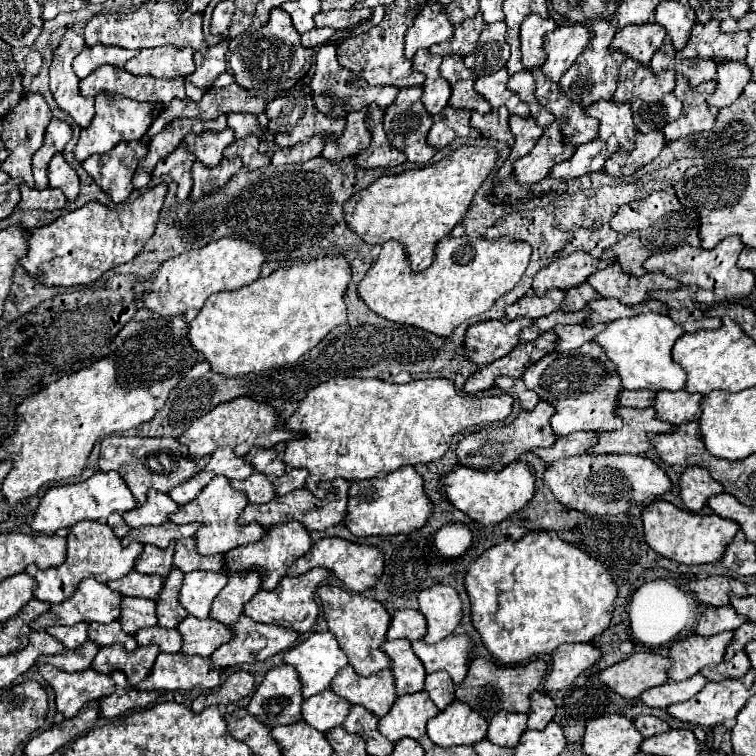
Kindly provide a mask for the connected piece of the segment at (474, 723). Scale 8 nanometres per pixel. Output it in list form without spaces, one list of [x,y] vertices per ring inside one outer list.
[[[453,700],[449,708],[427,722],[427,736],[437,746],[475,744],[487,736],[487,720],[477,716],[467,704]]]

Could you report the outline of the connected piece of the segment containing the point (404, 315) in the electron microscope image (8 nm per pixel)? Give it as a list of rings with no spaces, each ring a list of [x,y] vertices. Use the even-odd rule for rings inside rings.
[[[447,236],[437,244],[435,262],[423,272],[413,272],[405,260],[405,248],[397,242],[385,242],[379,258],[359,282],[359,296],[373,312],[387,320],[411,324],[437,336],[449,336],[467,318],[489,310],[497,298],[521,280],[531,252],[531,246],[521,240]]]

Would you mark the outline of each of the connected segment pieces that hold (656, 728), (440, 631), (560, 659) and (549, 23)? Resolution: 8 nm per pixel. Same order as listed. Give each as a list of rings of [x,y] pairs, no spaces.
[[[637,716],[637,718],[633,720],[633,724],[635,724],[635,728],[643,734],[643,738],[651,738],[651,736],[655,736],[655,734],[661,734],[661,732],[671,730],[669,724],[663,722],[661,718],[657,718],[657,716]]]
[[[435,584],[421,590],[417,602],[419,612],[427,620],[427,632],[423,636],[425,644],[435,644],[443,640],[449,632],[455,632],[461,622],[461,600],[455,588]]]
[[[561,644],[551,656],[551,672],[545,678],[543,690],[563,690],[599,658],[601,652],[593,644]]]
[[[529,14],[521,24],[521,52],[523,52],[523,66],[529,70],[533,66],[545,64],[545,34],[555,28],[553,18],[541,18],[537,14]]]

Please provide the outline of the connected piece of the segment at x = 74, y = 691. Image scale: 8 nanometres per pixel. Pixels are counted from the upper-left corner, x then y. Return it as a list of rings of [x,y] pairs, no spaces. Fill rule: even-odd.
[[[43,664],[39,666],[39,672],[45,678],[45,682],[53,688],[57,712],[63,714],[65,720],[73,718],[79,712],[81,704],[109,696],[115,690],[111,676],[99,674],[91,668],[69,674],[51,664]]]

